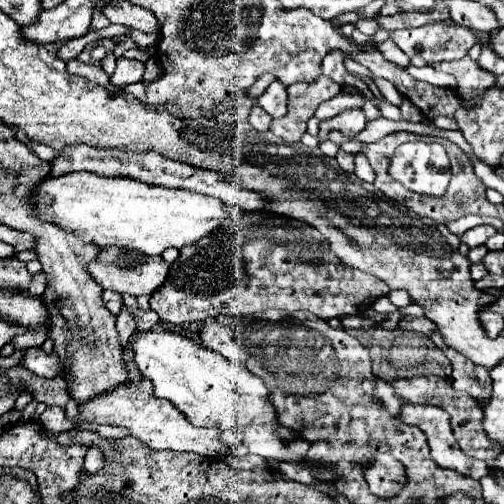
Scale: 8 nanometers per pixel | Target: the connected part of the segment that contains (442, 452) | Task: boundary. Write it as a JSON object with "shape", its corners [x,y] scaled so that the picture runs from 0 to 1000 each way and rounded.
{"shape":[[[806,802],[798,806],[794,821],[813,825],[813,845],[829,845],[837,857],[845,857],[849,883],[861,889],[865,921],[885,921],[885,929],[944,952],[952,952],[956,944],[968,944],[972,929],[964,925],[964,917],[929,909],[909,889],[893,849],[893,825],[885,825],[877,810]]]}

